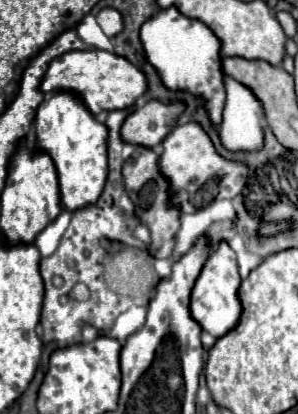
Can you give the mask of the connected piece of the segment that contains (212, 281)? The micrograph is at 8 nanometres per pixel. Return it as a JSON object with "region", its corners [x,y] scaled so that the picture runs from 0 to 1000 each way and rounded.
{"region":[[[742,582],[735,597],[688,630],[674,664],[661,669],[654,693],[641,703],[641,761],[715,814],[742,814],[762,800],[775,800],[809,766],[809,727],[795,717],[802,684],[809,684],[809,674],[795,659],[789,606],[755,582]]]}

